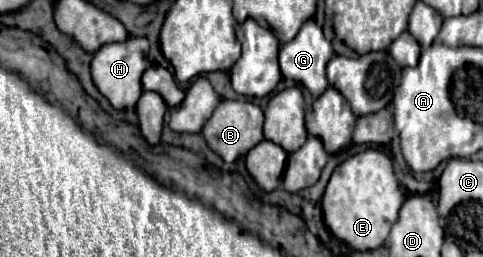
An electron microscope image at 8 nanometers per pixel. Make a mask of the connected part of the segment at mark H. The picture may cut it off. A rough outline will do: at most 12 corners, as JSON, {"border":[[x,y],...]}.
{"border":[[149,41],[103,45],[91,61],[95,87],[115,109],[135,109]]}

